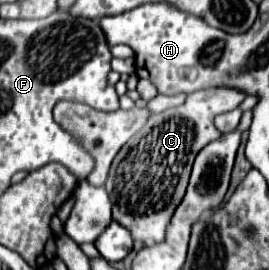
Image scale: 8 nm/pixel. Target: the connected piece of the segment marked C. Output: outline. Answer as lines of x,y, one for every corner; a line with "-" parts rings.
209,87
195,91
179,107
151,115
147,125
131,137
119,151
113,163
113,219
133,233
135,241
145,245
161,243
165,239
167,225
177,209
177,203
185,197
189,173
195,155
221,133
213,119
219,113
231,111
243,103
247,95
233,87

